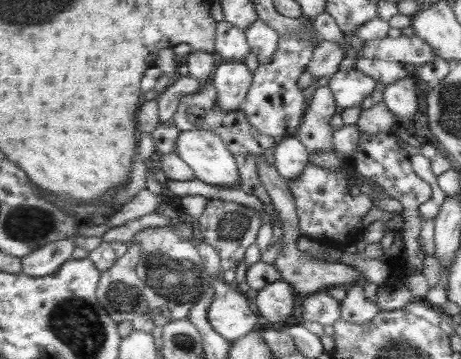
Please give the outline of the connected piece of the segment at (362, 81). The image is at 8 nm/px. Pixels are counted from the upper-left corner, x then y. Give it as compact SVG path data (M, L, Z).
M341 70L330 78L328 88L333 91L336 106L349 109L359 107L365 98L371 96L377 88L377 82L359 70Z

